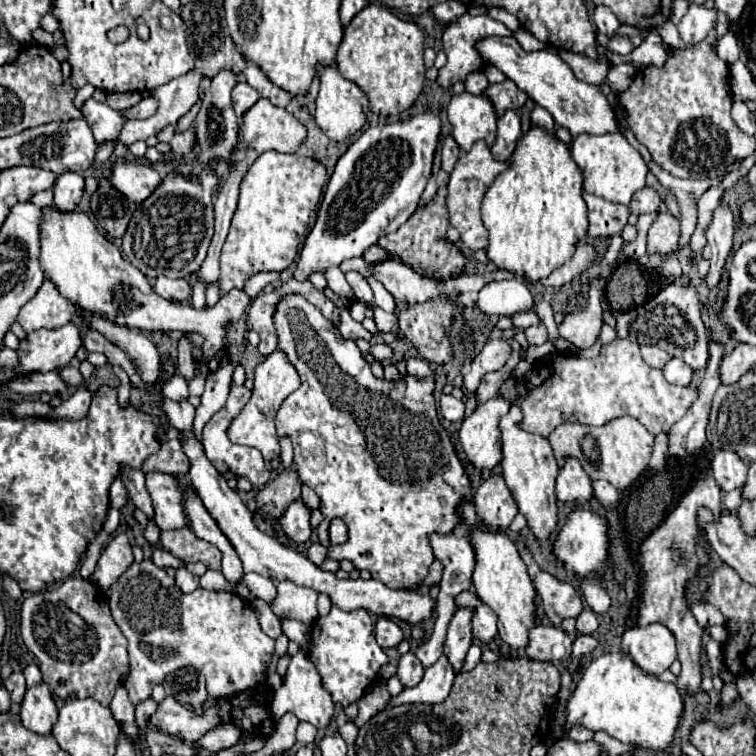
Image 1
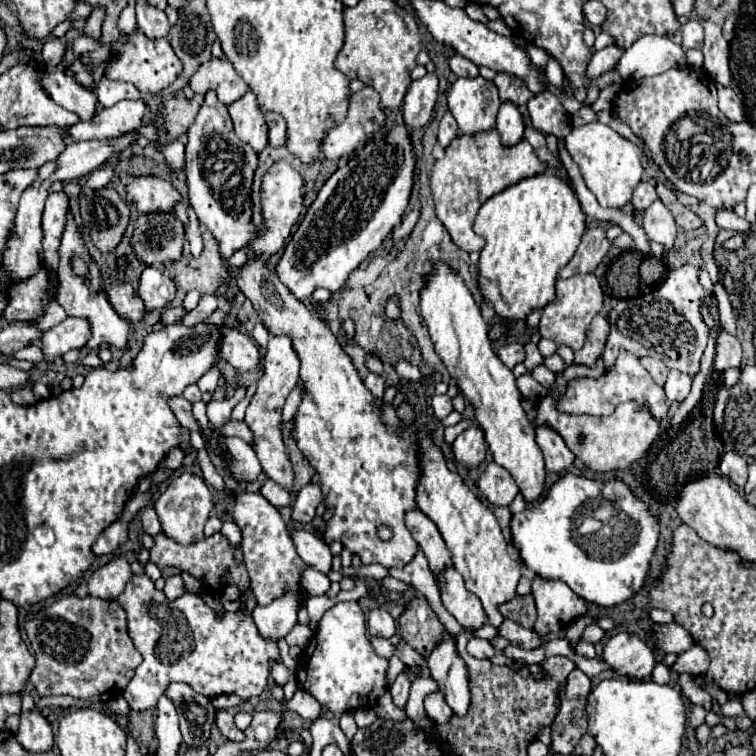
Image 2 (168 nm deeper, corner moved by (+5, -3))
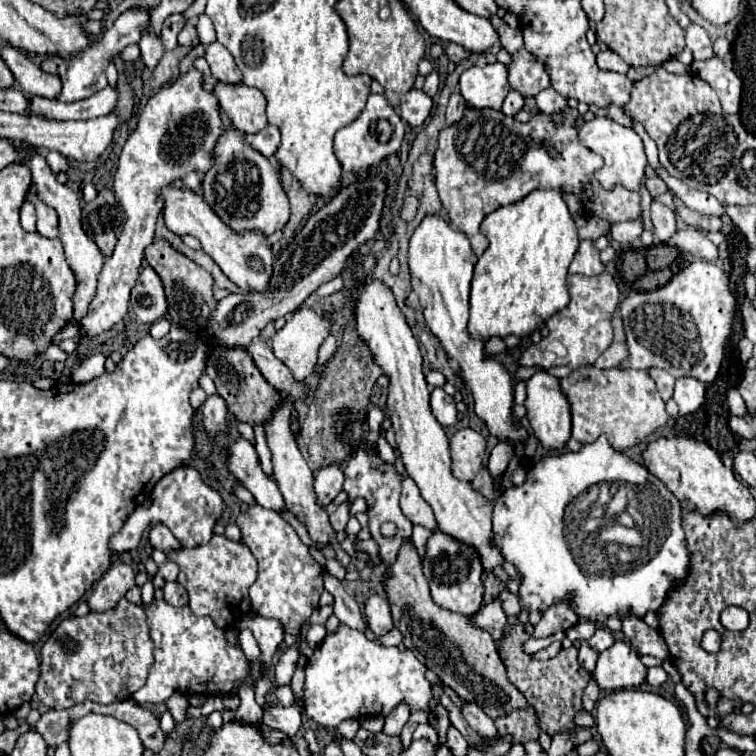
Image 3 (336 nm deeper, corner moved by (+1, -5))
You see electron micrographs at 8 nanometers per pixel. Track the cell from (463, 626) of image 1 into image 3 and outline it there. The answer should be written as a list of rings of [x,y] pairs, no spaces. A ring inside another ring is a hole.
[[[463,702],[463,708],[461,708],[461,714],[463,718],[469,722],[469,726],[479,734],[479,736],[497,736],[497,728],[493,724],[493,720],[473,702]]]

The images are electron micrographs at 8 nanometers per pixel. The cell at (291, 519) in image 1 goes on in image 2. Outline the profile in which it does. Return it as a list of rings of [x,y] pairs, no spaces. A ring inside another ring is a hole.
[[[309,482],[307,486],[303,486],[299,492],[297,492],[297,498],[295,498],[295,504],[293,504],[293,520],[297,522],[311,522],[315,518],[315,508],[323,502],[323,492],[321,492],[321,486],[319,482]]]

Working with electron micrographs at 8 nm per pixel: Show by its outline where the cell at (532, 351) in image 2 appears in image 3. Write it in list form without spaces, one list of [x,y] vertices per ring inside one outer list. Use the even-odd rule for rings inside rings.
[[[535,372],[527,380],[525,408],[527,408],[527,418],[531,422],[531,428],[539,438],[539,442],[551,452],[565,450],[571,438],[571,414],[569,414],[569,402],[565,394],[559,390],[559,380],[553,376],[547,376],[547,372]]]

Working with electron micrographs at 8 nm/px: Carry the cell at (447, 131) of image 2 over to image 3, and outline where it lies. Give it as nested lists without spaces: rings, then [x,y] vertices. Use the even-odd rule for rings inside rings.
[[[459,92],[451,94],[449,106],[447,106],[447,126],[453,126],[455,122],[459,122],[463,112],[465,112],[465,100],[461,100]]]

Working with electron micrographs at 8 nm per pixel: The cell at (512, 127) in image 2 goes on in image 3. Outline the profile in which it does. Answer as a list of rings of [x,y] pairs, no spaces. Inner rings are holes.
[[[511,90],[511,92],[507,94],[507,98],[505,98],[505,102],[503,102],[501,112],[503,112],[505,116],[515,118],[521,108],[523,108],[523,96],[521,96],[519,92],[513,92],[513,90]]]

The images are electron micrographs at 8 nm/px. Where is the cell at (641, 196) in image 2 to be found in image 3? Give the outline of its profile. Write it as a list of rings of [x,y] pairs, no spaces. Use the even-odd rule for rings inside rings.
[[[647,178],[645,180],[645,186],[647,186],[647,190],[649,190],[649,194],[653,198],[657,198],[657,196],[661,196],[661,194],[665,194],[669,190],[667,184],[661,178]]]

